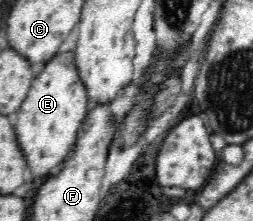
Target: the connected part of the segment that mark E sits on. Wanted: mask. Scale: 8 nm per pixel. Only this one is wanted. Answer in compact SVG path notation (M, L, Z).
M72 52L54 54L42 71L34 76L30 90L20 106L16 118L18 144L28 160L28 168L34 176L48 176L56 172L74 148L78 130L88 112L87 88L79 78L75 57Z

